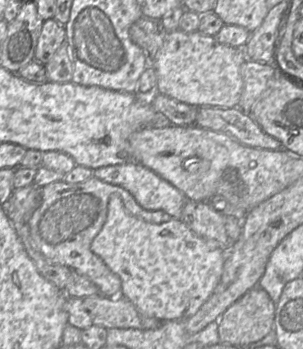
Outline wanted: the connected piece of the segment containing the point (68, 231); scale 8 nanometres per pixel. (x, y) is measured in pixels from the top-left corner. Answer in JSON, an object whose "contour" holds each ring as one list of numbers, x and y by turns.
{"contour":[[95,176,80,183,63,180,51,182,43,187,41,202,29,220,30,236,40,252,50,261,69,267,72,271,90,279,106,297,121,296,121,280,105,262,92,252,90,246,107,218,108,201,111,194,118,194,124,207,134,216,154,224,172,219,161,210,146,210,124,188,102,181]]}

